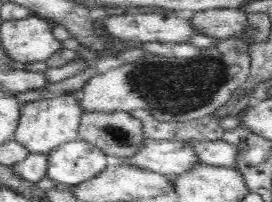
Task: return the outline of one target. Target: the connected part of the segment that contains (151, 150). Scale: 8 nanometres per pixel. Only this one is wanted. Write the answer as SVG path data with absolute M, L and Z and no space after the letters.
M145 139L145 147L131 157L123 157L122 163L167 176L172 182L197 165L195 150L179 140Z

